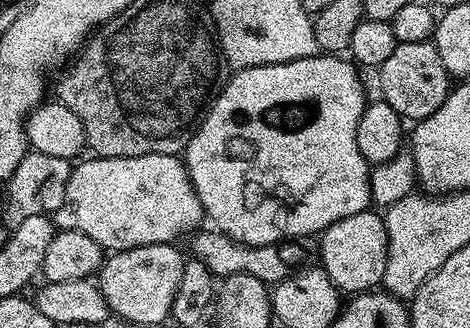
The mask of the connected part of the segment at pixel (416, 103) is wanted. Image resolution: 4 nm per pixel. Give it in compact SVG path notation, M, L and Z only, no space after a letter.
M434 40L396 44L393 55L378 66L377 73L382 101L389 103L389 107L393 107L393 111L407 123L423 121L433 115L445 103L453 85L445 71L445 63L441 63L441 55L437 55Z

